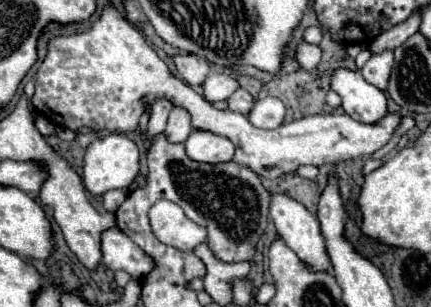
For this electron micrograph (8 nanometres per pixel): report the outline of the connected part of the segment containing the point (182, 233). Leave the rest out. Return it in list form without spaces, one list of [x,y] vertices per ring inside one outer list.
[[[159,200],[149,210],[153,234],[163,242],[179,250],[193,250],[197,244],[205,242],[207,230],[205,226],[195,226],[179,204],[169,200]]]

